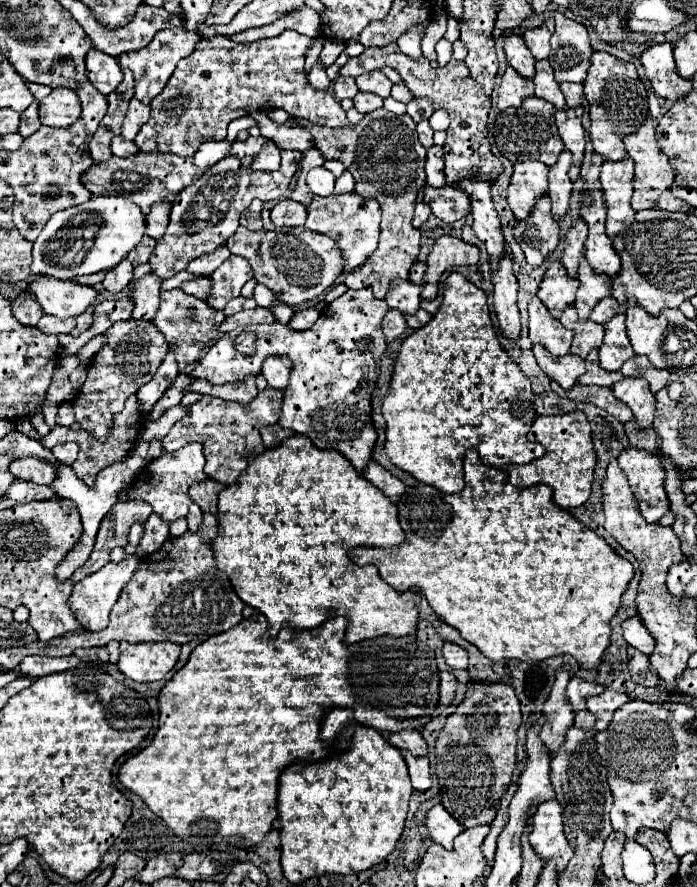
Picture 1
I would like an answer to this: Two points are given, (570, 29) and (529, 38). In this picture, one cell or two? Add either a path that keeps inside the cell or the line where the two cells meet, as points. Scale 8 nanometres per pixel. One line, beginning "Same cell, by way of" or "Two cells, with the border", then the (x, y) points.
Two cells, with the border (548, 59), (550, 57), (551, 52), (550, 38), (552, 37), (552, 34), (555, 32), (555, 18), (552, 15)

